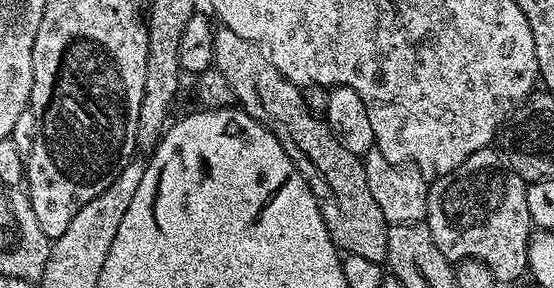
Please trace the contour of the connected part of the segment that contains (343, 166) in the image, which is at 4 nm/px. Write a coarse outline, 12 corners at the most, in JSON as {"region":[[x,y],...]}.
{"region":[[218,29],[215,68],[311,188],[338,251],[385,262],[364,161],[261,47]]}

